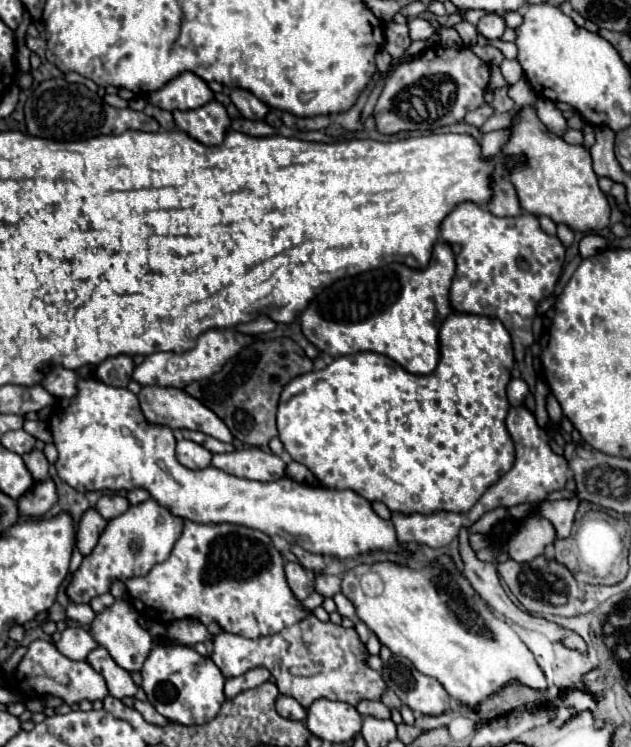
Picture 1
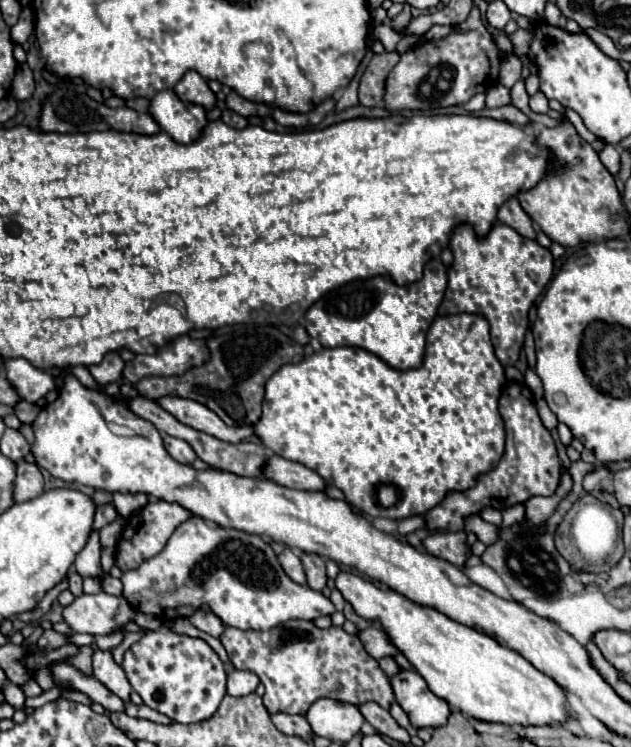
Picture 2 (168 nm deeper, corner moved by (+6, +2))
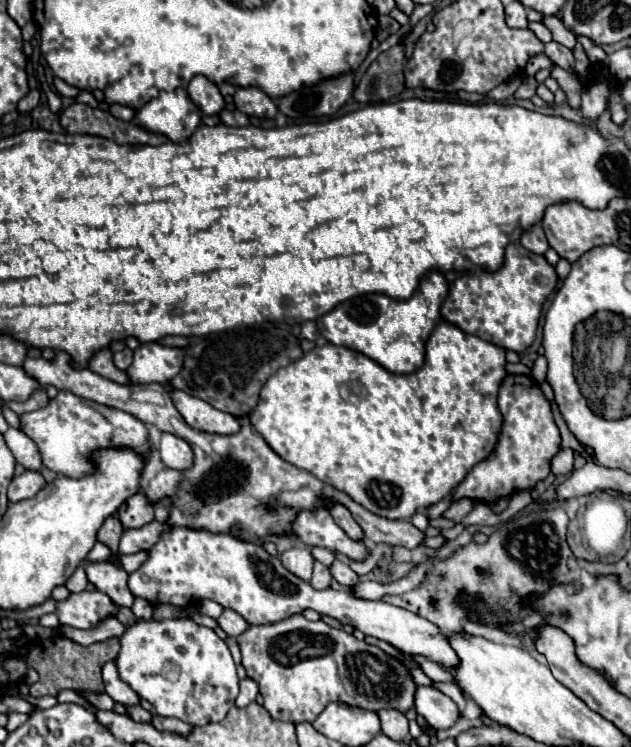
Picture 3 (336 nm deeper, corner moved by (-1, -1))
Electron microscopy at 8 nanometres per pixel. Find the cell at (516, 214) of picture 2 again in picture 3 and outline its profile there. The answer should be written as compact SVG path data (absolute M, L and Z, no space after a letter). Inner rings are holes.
M533 224L529 230L525 230L519 238L519 242L529 248L531 252L537 252L537 254L545 254L549 244L547 244L547 238L543 234L543 228L539 224Z

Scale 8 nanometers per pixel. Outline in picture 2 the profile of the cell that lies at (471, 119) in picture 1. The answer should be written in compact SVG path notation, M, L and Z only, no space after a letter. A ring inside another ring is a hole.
M494 85L494 91L490 89L486 93L486 107L502 107L502 105L508 105L512 101L510 97L510 89L506 89L504 85Z

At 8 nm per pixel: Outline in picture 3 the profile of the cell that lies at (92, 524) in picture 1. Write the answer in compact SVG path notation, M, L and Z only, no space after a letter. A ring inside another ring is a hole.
M87 562L85 572L89 582L99 590L105 592L117 606L131 606L135 596L127 586L127 572L109 564L109 562Z

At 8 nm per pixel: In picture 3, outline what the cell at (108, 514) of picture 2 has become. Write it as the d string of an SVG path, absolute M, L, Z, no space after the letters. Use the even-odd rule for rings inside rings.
M109 516L105 520L105 524L97 532L97 540L103 542L103 544L107 544L112 552L109 562L120 568L122 566L117 558L117 554L121 534L123 534L123 526L121 526L121 522L119 522L117 516Z

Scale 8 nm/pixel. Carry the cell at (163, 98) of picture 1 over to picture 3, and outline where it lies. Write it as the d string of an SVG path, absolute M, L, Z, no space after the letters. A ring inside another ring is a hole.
M195 76L187 86L189 98L201 108L203 114L219 114L225 106L219 88L205 76Z

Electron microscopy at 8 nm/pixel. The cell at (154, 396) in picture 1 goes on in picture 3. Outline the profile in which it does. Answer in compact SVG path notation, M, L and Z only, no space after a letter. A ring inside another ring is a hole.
M173 392L171 398L183 420L195 430L213 434L233 434L239 430L239 420L235 416L229 416L227 412L217 412L213 406L197 400L195 396L185 396L185 392Z

